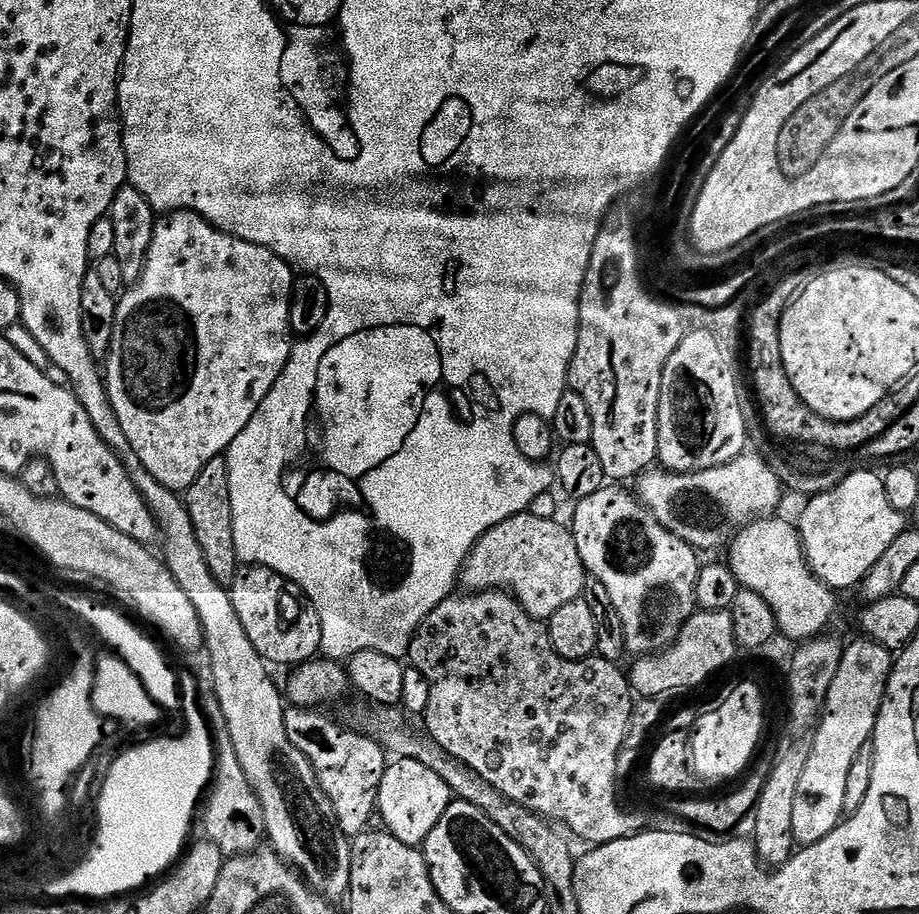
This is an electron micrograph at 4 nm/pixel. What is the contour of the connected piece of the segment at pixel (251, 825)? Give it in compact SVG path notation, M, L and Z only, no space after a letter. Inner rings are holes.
M222 734L216 740L216 767L214 769L214 783L206 802L212 805L212 832L207 839L215 844L224 840L221 852L226 848L237 848L240 854L247 854L261 847L265 839L263 808L259 798L249 783L247 771L238 760L233 748L232 738Z

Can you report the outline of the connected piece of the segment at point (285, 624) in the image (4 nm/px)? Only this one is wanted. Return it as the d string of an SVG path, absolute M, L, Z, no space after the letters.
M252 566L245 574L237 575L230 585L230 593L238 618L264 659L276 664L299 666L308 663L326 640L326 629L320 620L321 611L307 591L295 580L281 576L263 566Z

